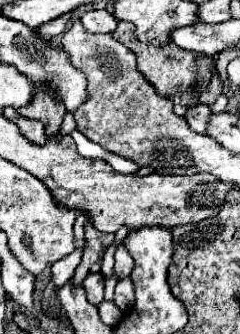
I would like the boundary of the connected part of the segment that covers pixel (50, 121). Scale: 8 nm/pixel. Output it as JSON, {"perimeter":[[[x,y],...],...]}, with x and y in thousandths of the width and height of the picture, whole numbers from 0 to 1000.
{"perimeter":[[[150,266],[142,302],[75,332],[92,350],[158,356],[192,374],[192,410],[233,410],[250,398],[250,374],[267,356],[275,326],[258,320],[258,302],[233,302],[225,284],[208,284],[192,266]]]}

